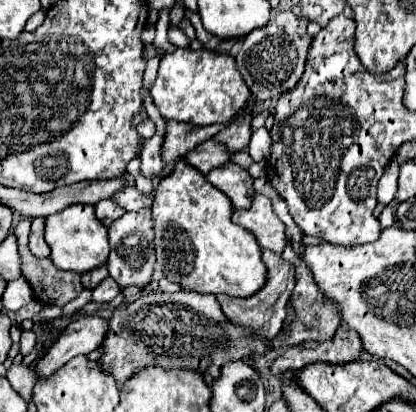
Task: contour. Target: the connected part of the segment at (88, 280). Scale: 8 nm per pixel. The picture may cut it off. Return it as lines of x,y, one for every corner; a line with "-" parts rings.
100,265
98,269
92,269
90,273
84,273
84,275
82,275
82,285
84,285
84,287
94,289
94,287
102,281
102,277
106,277
106,275
108,275
106,265

